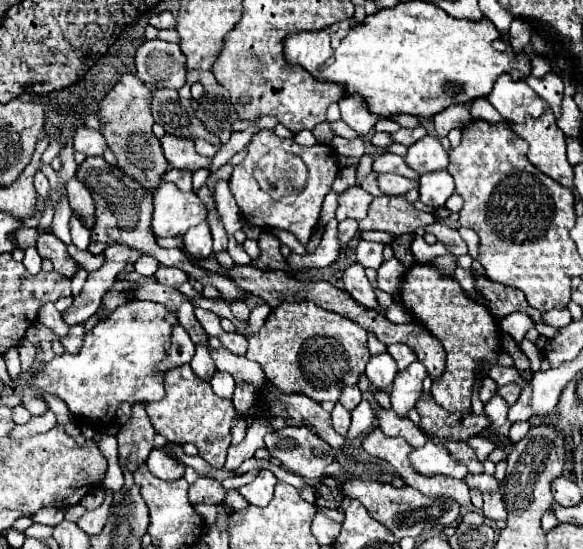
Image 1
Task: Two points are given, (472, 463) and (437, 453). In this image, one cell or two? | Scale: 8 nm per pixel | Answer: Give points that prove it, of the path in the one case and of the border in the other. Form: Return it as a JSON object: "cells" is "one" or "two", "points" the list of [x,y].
{"cells":"two","points":[[442,439],[443,444],[450,450],[450,453],[459,462],[465,464],[470,473]]}

